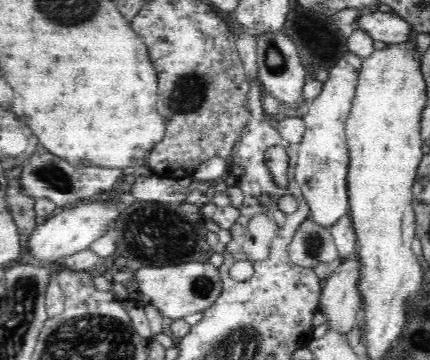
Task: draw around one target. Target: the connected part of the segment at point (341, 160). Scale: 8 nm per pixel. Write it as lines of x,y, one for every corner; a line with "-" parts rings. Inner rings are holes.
349,51
329,67
320,93
301,116
304,131
297,143
297,153
292,156
294,178
310,208
309,216
325,227
330,227
350,208
347,190
350,151
346,143
345,121
353,102
360,66
361,58

